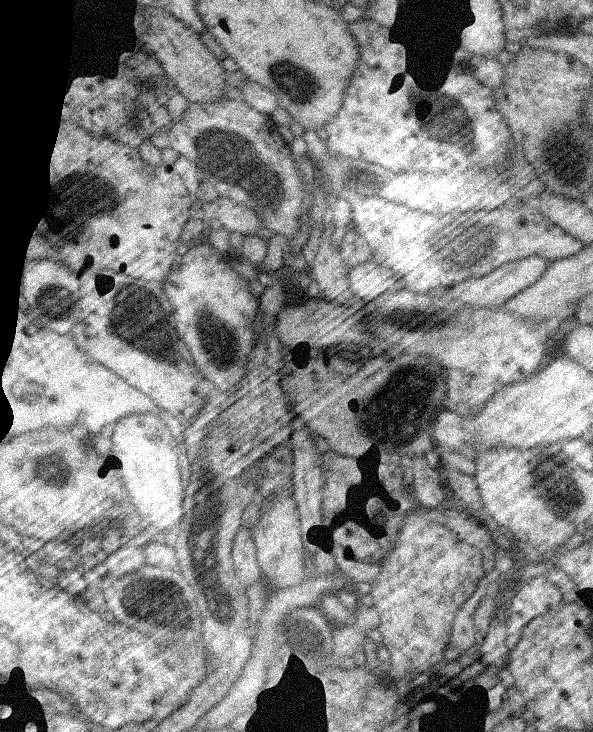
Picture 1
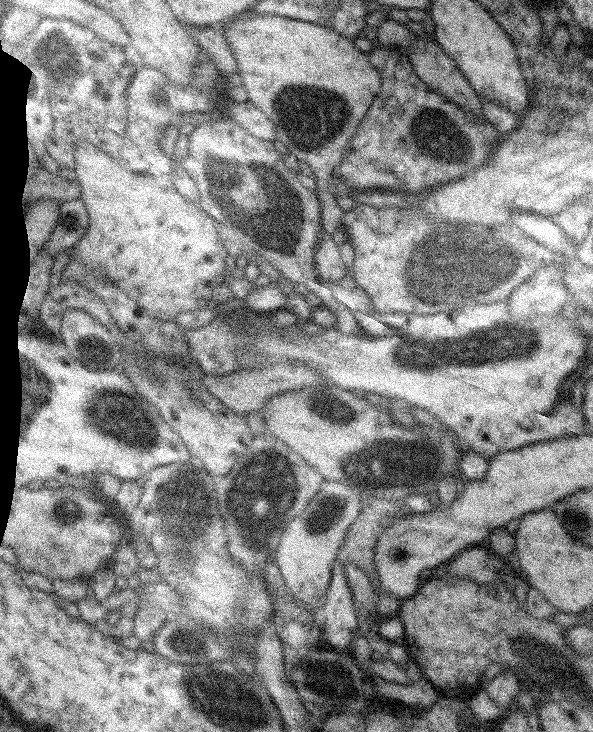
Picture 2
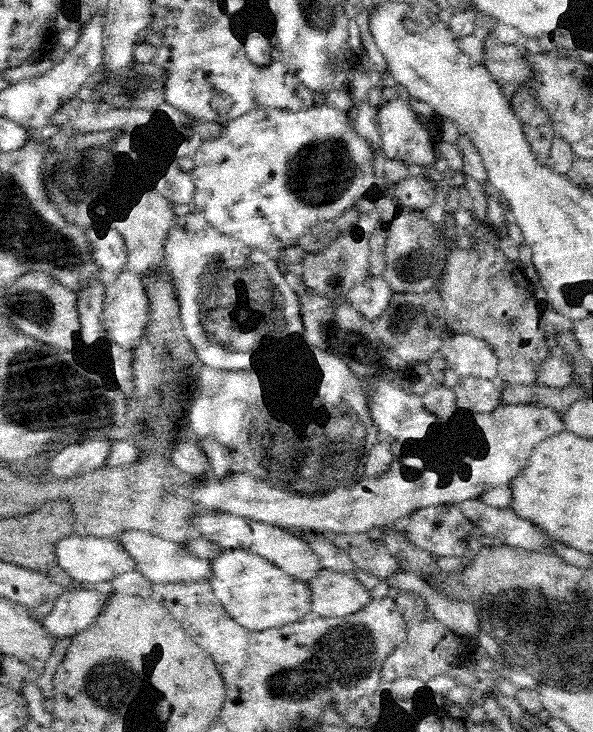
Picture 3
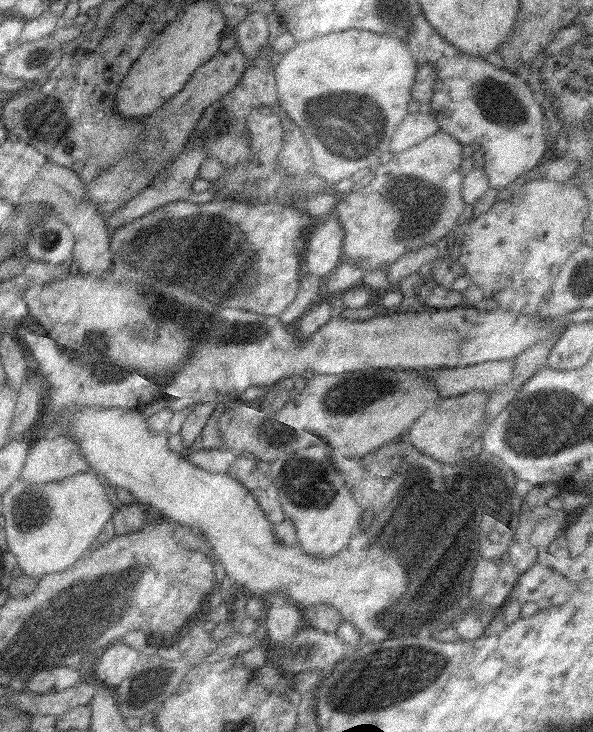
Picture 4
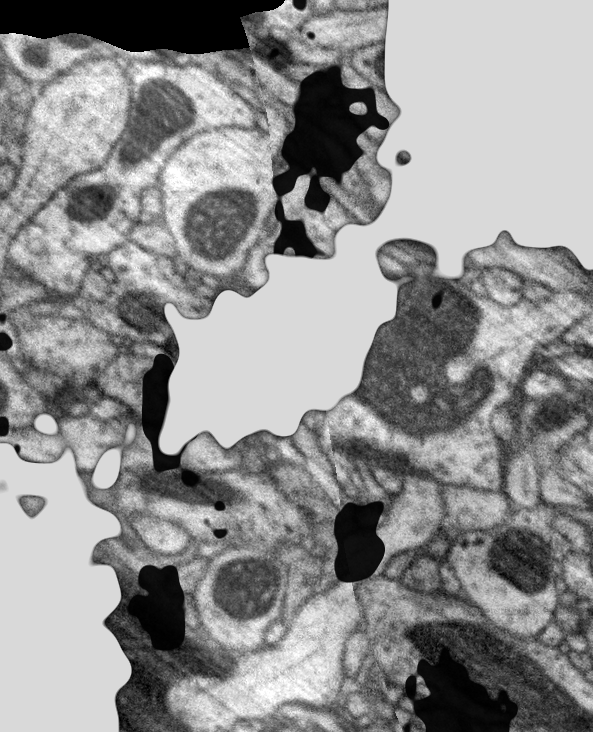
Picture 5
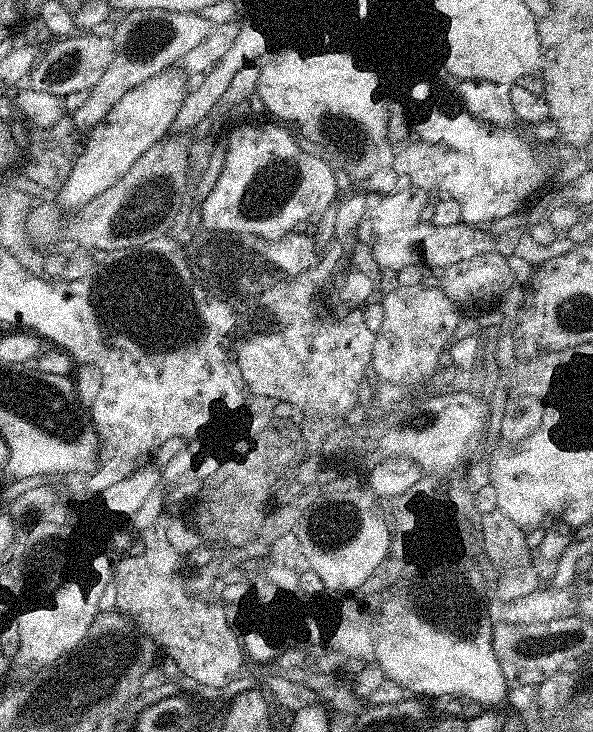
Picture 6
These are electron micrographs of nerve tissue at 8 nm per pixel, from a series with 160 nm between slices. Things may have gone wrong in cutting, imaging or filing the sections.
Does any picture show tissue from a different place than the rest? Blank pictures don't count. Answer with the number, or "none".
3

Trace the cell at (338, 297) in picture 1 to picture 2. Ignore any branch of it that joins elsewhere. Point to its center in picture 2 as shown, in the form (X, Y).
(328, 266)

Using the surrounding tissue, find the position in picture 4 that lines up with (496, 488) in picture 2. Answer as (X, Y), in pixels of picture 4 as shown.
(136, 446)

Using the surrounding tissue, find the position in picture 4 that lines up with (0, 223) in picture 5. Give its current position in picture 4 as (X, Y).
(561, 108)

